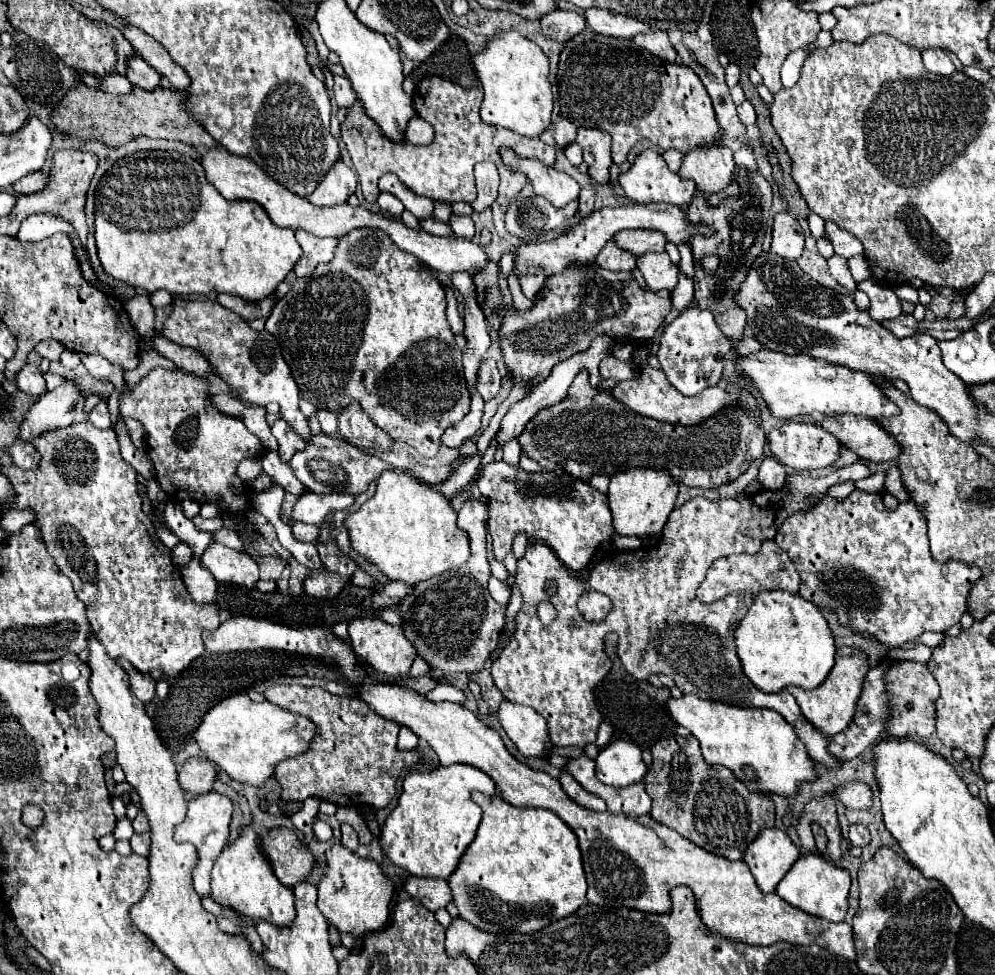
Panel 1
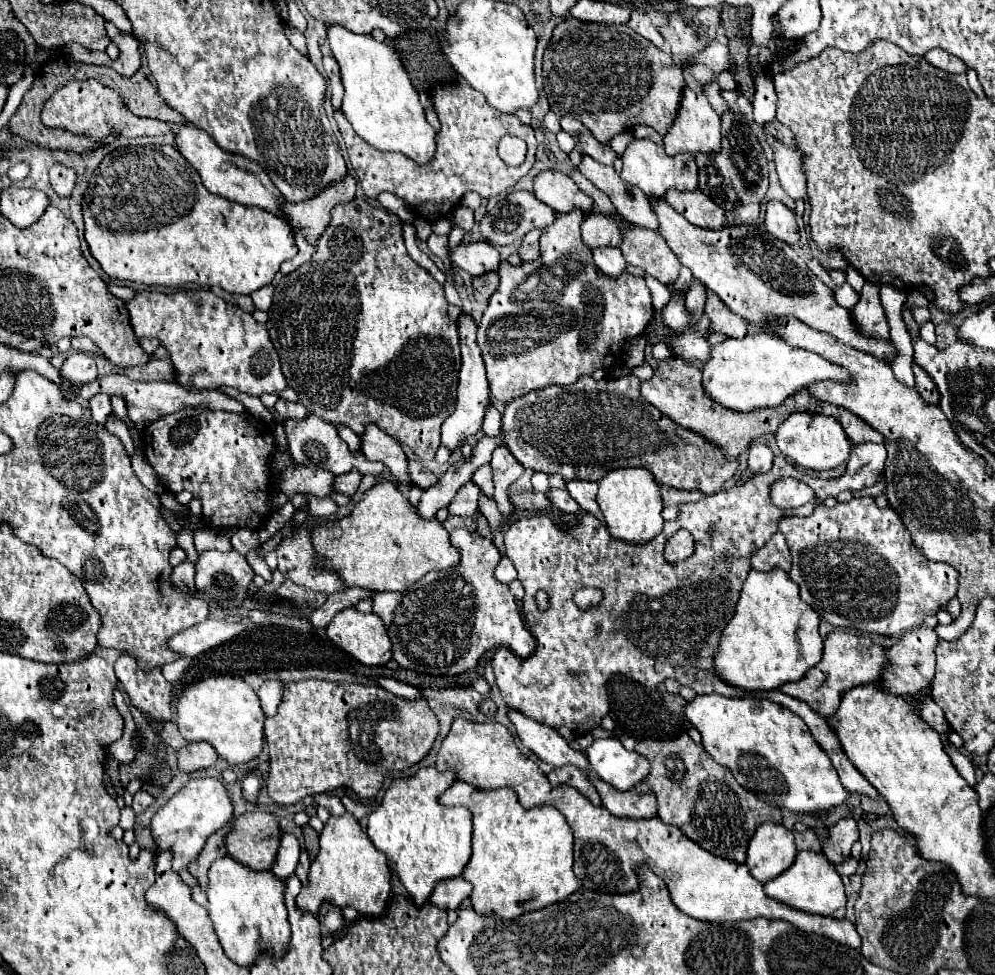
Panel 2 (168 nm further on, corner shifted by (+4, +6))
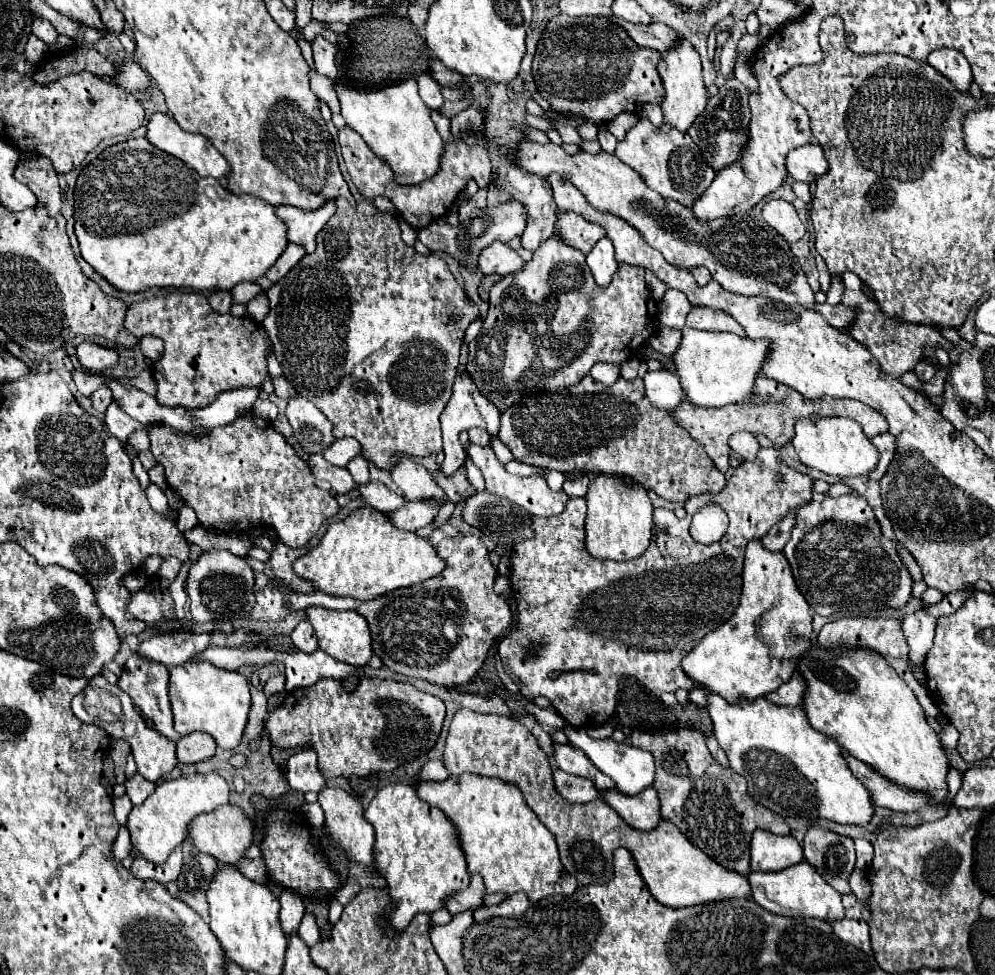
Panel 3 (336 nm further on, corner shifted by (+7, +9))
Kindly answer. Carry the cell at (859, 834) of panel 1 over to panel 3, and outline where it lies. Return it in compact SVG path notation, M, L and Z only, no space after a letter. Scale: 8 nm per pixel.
M809 828L803 840L805 860L841 894L851 892L849 874L855 868L853 840L825 828Z

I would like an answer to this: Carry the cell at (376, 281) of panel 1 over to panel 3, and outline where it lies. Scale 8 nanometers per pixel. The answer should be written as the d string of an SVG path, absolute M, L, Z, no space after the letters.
M337 198L337 212L331 216L327 226L317 234L317 250L313 254L307 254L297 266L289 270L287 276L283 276L279 282L275 282L267 292L269 298L269 314L263 318L263 328L267 330L275 358L281 364L283 376L291 386L295 386L297 394L311 400L331 422L333 422L333 434L335 438L353 436L363 446L363 456L371 462L375 462L379 468L389 468L393 464L393 454L403 452L411 456L429 456L433 452L441 450L441 426L439 426L439 414L447 406L451 398L451 386L453 378L459 366L459 354L461 344L467 326L477 318L479 310L475 304L469 304L465 298L465 290L455 282L453 274L449 272L447 264L429 254L421 256L415 252L413 246L407 246L401 240L401 228L393 214L381 212L373 202L363 200L351 206L345 198Z

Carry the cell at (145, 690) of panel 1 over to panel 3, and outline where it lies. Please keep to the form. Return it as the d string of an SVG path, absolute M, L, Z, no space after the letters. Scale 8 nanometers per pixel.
M135 652L123 666L123 672L119 676L119 688L127 692L133 700L133 704L141 710L141 714L153 724L155 730L159 730L163 736L169 740L177 742L181 736L173 728L173 714L171 714L171 704L167 698L167 682L169 682L169 668L159 666L159 662L147 662L147 658L139 658Z

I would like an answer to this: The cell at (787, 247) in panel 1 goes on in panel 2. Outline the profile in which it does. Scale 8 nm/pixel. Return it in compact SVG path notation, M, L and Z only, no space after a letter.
M770 201L766 205L764 225L774 237L778 237L780 241L786 241L788 245L794 245L800 239L800 231L798 231L798 225L796 225L794 211L788 209L780 201Z

